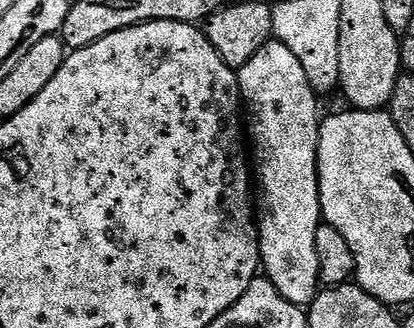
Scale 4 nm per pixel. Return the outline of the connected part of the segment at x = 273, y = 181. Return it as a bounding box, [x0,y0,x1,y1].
[237,41,323,309]

